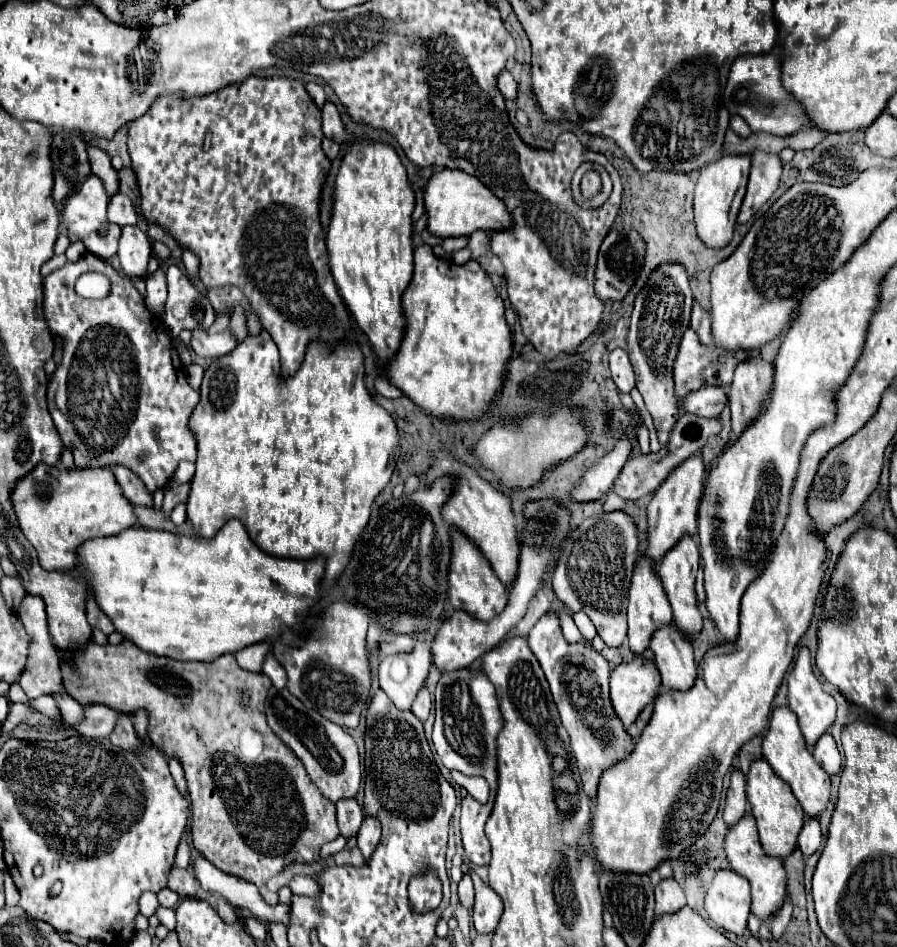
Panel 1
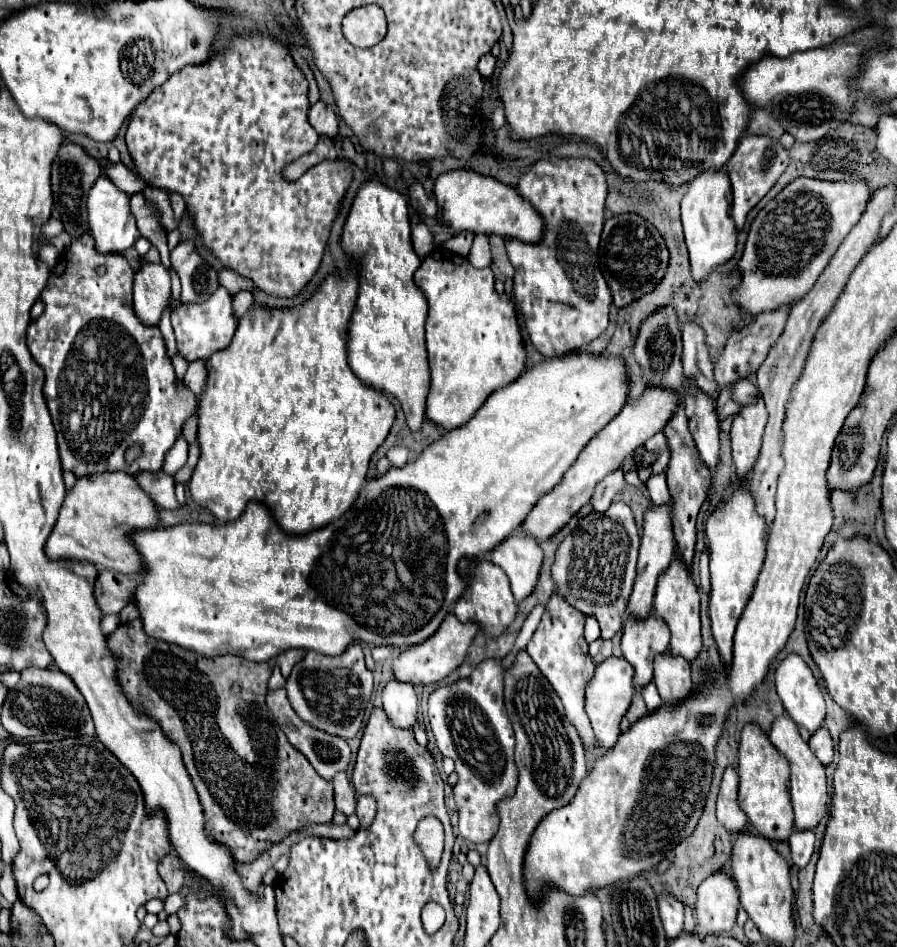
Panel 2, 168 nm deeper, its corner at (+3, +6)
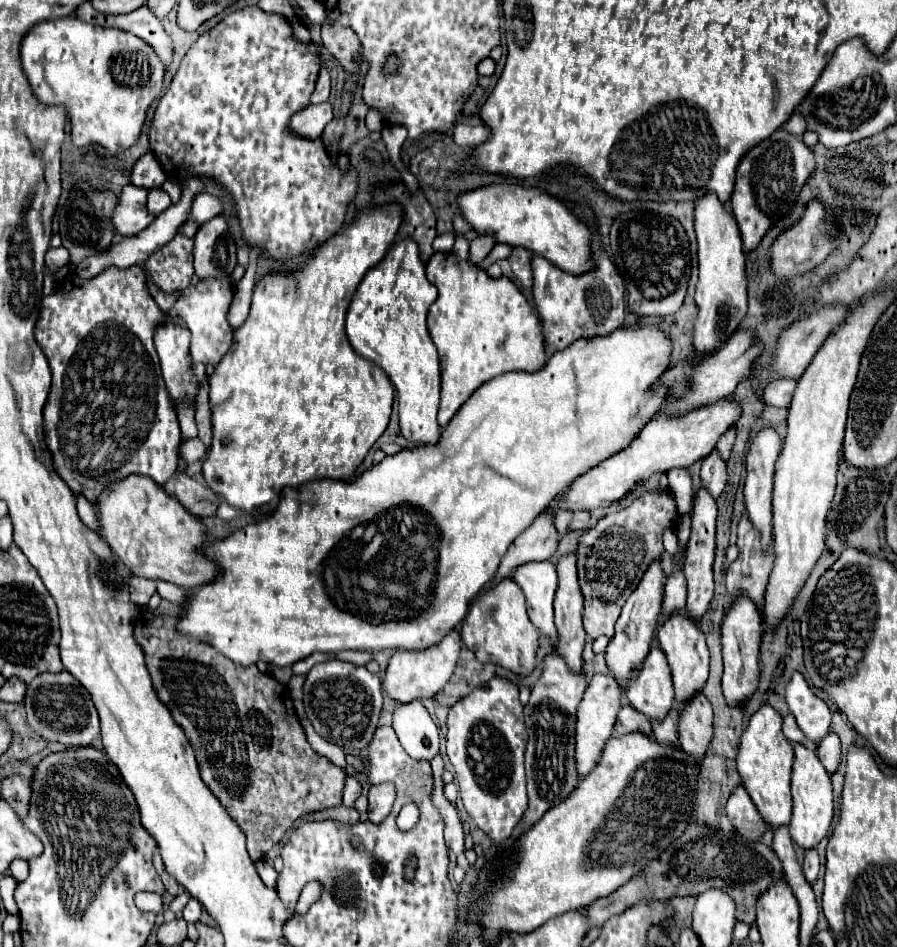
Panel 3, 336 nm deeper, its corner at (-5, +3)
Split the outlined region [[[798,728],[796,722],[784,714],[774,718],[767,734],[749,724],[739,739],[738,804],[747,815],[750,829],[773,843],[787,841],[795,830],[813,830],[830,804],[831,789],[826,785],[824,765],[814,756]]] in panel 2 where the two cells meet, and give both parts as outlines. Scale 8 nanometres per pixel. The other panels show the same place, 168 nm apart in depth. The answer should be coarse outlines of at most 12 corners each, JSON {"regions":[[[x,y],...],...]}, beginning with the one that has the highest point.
{"regions":[[[774,718],[767,737],[789,764],[795,830],[827,813],[824,765],[796,722]],[[754,724],[739,740],[738,804],[773,843],[795,832],[788,761]]]}

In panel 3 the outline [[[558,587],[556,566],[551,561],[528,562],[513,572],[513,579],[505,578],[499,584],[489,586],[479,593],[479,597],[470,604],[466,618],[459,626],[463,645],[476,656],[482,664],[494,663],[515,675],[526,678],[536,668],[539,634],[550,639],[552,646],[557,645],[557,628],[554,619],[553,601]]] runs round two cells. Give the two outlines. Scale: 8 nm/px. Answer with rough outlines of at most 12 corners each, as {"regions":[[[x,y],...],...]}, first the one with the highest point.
{"regions":[[[551,561],[513,572],[527,616],[557,645],[553,601],[558,587]],[[513,579],[489,586],[459,626],[482,664],[526,678],[539,633]]]}

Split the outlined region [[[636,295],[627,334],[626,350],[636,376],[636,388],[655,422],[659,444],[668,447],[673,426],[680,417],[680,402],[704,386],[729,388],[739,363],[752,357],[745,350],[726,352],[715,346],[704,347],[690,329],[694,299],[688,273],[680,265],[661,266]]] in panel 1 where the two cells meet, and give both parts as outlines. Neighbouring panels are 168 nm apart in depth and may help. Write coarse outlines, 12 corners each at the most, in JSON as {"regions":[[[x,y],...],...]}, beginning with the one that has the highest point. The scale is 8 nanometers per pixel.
{"regions":[[[661,266],[636,295],[626,350],[668,447],[680,417],[674,365],[694,299]],[[687,328],[674,365],[680,402],[704,386],[729,388],[745,350],[704,347]]]}

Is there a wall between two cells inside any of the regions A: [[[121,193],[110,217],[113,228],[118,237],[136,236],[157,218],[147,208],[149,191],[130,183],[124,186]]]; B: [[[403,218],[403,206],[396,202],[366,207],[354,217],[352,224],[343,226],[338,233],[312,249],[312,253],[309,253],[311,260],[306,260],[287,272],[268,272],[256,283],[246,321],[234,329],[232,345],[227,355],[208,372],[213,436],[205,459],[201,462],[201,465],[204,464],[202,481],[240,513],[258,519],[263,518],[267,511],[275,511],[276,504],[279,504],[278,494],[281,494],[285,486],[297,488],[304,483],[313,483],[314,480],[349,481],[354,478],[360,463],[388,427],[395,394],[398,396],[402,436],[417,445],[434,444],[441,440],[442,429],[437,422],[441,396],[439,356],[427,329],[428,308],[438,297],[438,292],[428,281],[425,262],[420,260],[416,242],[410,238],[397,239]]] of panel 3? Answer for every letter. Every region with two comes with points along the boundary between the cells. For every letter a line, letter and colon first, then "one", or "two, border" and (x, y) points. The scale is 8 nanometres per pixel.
A: one
B: two, border (397, 239), (357, 285), (344, 321), (351, 347), (381, 369), (395, 393)

